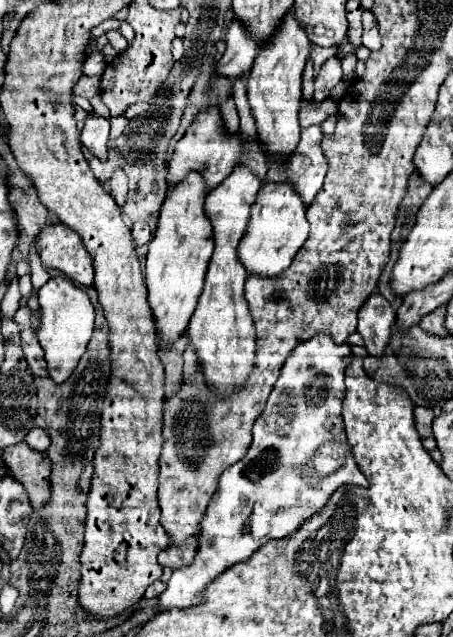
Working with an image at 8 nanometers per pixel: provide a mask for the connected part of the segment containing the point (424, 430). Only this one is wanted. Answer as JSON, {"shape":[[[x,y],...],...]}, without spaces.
{"shape":[[[416,406],[414,408],[414,420],[416,420],[416,430],[422,438],[422,444],[424,448],[430,452],[430,450],[436,450],[436,442],[434,442],[434,436],[432,436],[432,420],[434,420],[434,412],[428,410],[428,408],[422,408],[422,406]]]}

